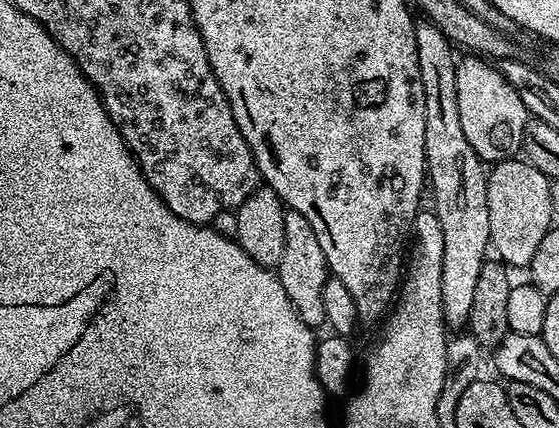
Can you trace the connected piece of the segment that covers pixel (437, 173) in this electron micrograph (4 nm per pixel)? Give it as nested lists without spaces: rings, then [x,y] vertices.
[[[418,22],[415,26],[415,49],[419,57],[419,77],[423,81],[425,98],[425,166],[427,183],[433,187],[433,203],[439,221],[443,225],[443,313],[450,328],[464,328],[469,321],[471,301],[475,298],[475,281],[487,262],[485,250],[490,250],[490,218],[487,207],[487,167],[471,149],[471,144],[463,133],[463,124],[459,122],[459,101],[455,93],[455,73],[458,60],[453,59],[454,44],[450,43],[433,23]]]

